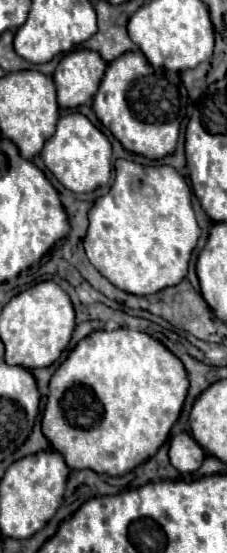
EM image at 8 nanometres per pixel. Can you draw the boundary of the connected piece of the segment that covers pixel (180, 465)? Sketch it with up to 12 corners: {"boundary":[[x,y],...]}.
{"boundary":[[191,434],[171,436],[171,464],[185,476],[201,466],[205,452]]}

